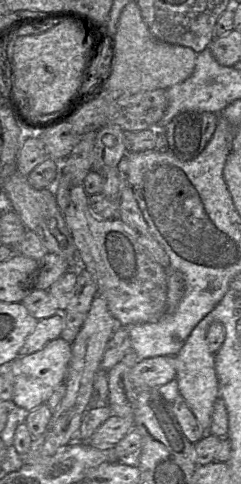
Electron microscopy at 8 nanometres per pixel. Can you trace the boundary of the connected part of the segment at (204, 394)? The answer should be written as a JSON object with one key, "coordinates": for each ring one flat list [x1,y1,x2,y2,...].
{"coordinates":[[209,312,191,331,184,341,176,358,176,377,180,394,187,401,190,409,197,418,200,426,208,433,214,404,219,398,218,378,215,370,215,354,209,349,206,333,210,324,213,323,212,312]]}

